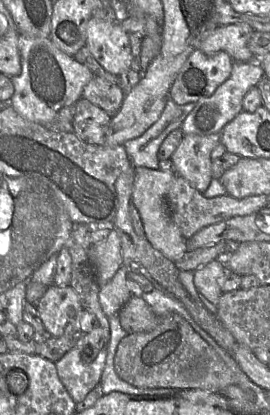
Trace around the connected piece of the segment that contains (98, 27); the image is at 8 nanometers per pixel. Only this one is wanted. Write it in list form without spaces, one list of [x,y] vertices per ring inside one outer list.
[[[92,16],[87,24],[85,46],[107,72],[119,76],[130,69],[130,40],[119,22],[108,22]]]

